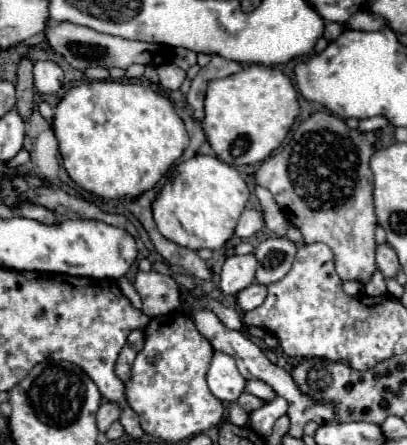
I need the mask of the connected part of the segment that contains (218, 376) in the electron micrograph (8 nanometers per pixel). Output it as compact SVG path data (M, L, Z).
M213 354L211 368L207 372L209 390L223 402L233 402L245 390L247 380L241 378L237 364L227 354Z

